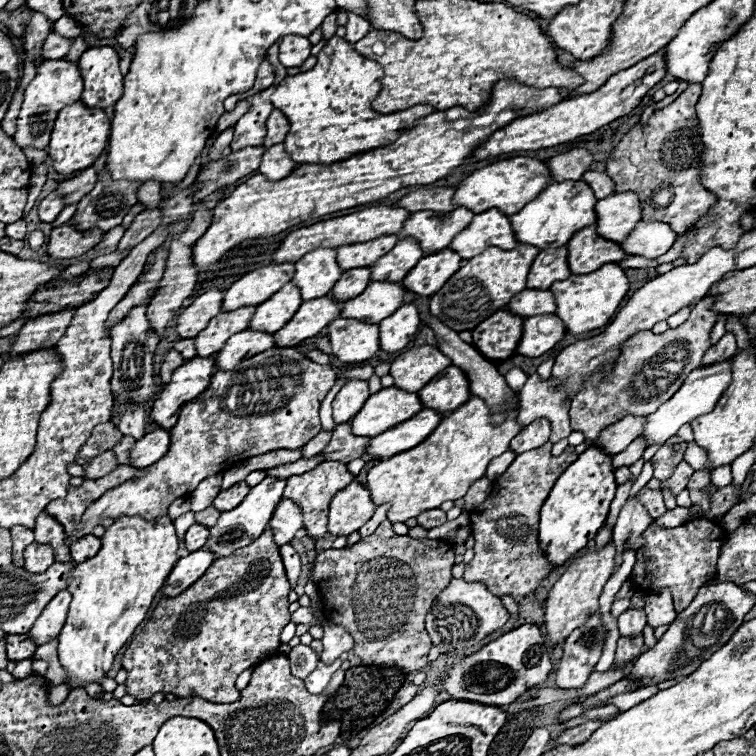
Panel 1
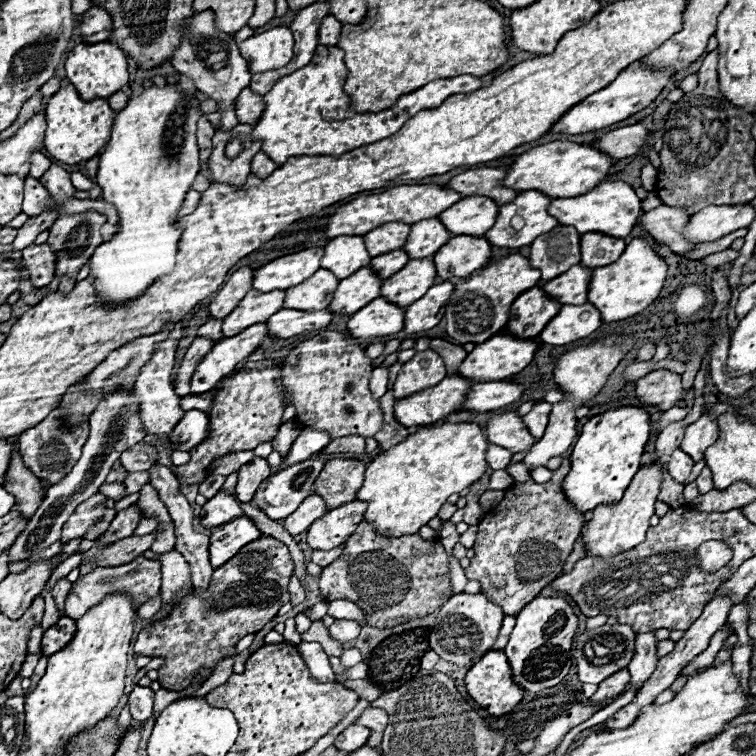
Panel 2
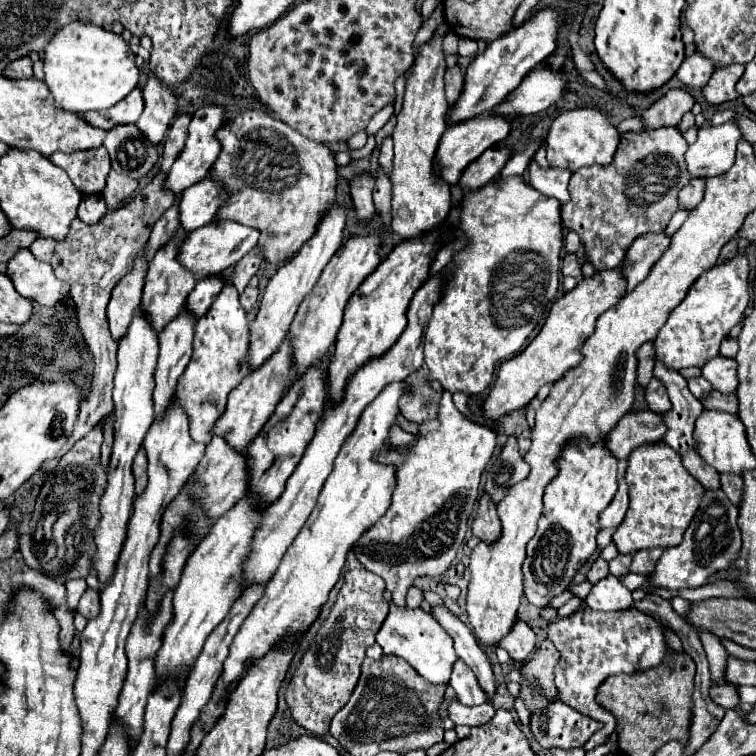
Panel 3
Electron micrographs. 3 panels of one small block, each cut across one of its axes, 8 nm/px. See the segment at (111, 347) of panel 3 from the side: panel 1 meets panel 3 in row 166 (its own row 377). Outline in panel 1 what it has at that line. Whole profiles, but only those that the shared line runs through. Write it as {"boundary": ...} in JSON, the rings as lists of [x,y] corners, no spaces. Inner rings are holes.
{"boundary":[[[170,350],[170,352],[166,354],[162,366],[160,366],[160,378],[162,378],[162,382],[168,382],[170,376],[172,376],[172,372],[174,372],[178,366],[182,366],[182,364],[184,364],[182,354],[176,352],[176,350]]]}

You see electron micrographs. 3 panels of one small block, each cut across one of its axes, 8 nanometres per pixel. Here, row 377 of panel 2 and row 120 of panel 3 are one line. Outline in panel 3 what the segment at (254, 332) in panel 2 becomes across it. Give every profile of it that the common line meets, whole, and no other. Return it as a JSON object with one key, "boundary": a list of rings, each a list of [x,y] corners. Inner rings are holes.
{"boundary":[[[208,104],[208,106],[200,106],[194,114],[192,114],[192,124],[188,128],[188,140],[186,140],[186,146],[182,150],[182,154],[178,156],[178,160],[172,164],[170,172],[168,172],[168,178],[166,178],[166,188],[172,190],[174,194],[180,194],[184,192],[186,188],[190,188],[192,184],[204,180],[212,168],[212,164],[216,162],[220,150],[222,150],[222,144],[218,142],[216,138],[216,132],[224,126],[224,120],[226,120],[226,110],[218,104]]]}

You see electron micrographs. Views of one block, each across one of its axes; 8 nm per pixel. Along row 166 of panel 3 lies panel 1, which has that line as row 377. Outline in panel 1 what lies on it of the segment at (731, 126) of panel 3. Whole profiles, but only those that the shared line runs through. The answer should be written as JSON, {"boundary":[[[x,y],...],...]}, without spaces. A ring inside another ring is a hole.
{"boundary":[[[724,360],[720,364],[712,364],[712,366],[706,366],[706,368],[692,370],[688,374],[688,378],[684,380],[684,384],[680,386],[680,390],[668,402],[664,402],[656,412],[646,416],[646,424],[644,424],[644,430],[640,434],[640,438],[646,440],[646,448],[666,442],[668,438],[672,438],[678,432],[678,428],[682,424],[692,422],[696,416],[708,414],[716,406],[720,394],[724,392],[724,388],[728,384],[730,384],[730,360]]]}

